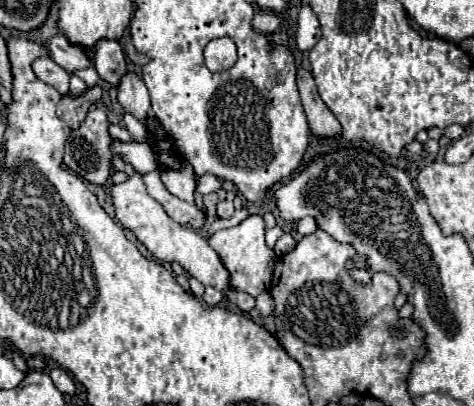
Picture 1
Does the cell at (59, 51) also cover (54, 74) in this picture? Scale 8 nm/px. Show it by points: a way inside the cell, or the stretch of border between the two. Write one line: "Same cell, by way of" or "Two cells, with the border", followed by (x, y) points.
Two cells, with the border (49, 56), (58, 65), (60, 65), (60, 67), (63, 67), (66, 71), (72, 73)

